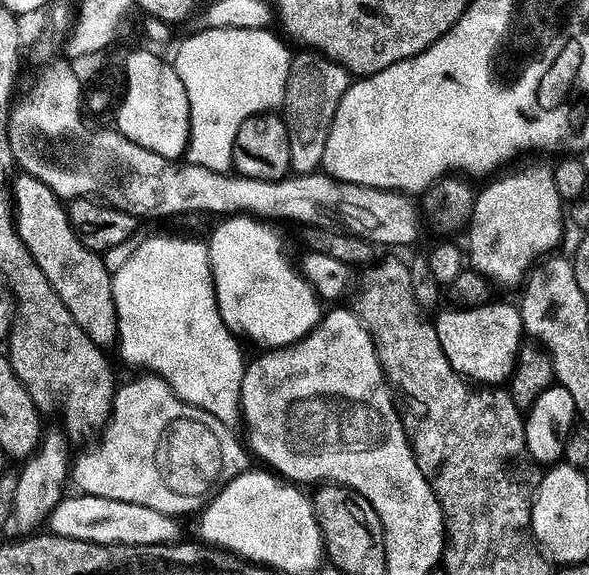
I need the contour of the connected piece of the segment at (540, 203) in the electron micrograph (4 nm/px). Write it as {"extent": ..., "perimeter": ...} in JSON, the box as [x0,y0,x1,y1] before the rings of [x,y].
{"extent":[469,164,565,286],"perimeter":[[[527,164],[524,168],[517,169],[516,172],[510,172],[503,174],[508,174],[508,176],[500,175],[498,178],[492,179],[488,183],[492,184],[484,192],[480,191],[476,195],[475,211],[469,221],[469,229],[471,228],[470,267],[485,278],[489,278],[496,286],[522,285],[531,275],[532,268],[558,249],[555,247],[563,240],[563,220],[565,224],[565,210],[563,214],[565,201],[558,193],[551,164]]]}

